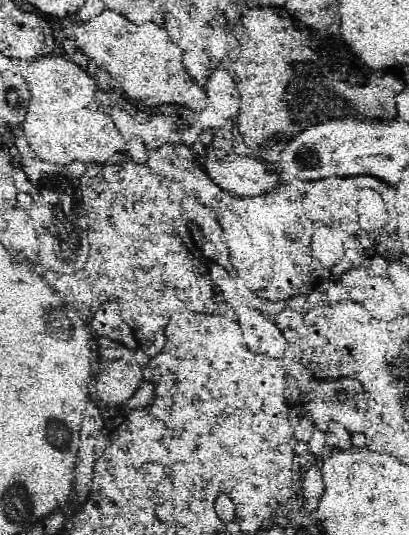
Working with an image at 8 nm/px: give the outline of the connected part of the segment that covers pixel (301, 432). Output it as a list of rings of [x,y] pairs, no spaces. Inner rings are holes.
[[[304,417],[304,419],[298,421],[298,427],[294,429],[292,439],[294,439],[296,443],[298,443],[298,441],[308,441],[310,435],[312,435],[312,429],[314,429],[314,423],[312,423],[308,417]]]

